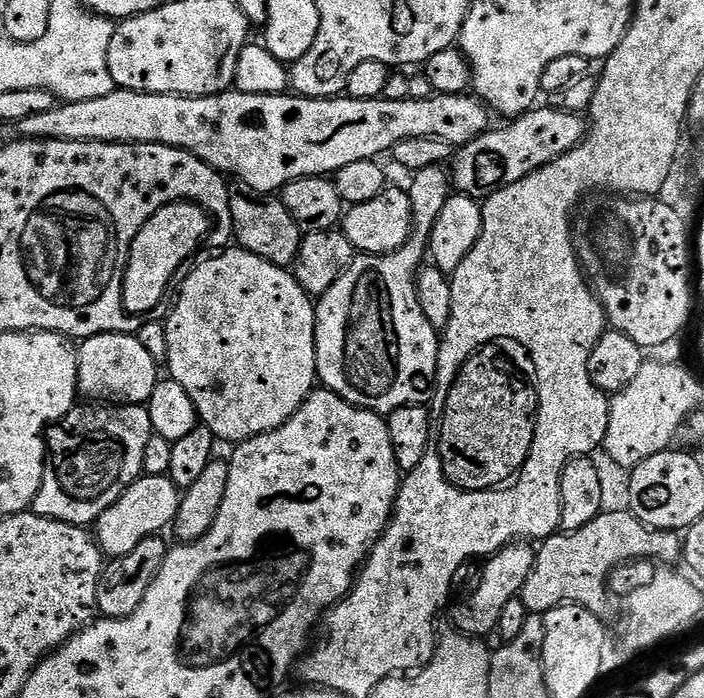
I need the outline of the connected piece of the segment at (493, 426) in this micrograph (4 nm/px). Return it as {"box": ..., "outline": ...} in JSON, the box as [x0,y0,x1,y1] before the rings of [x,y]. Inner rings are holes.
{"box":[438,340,540,492],"outline":[[[495,340],[490,342],[485,348],[480,348],[473,354],[471,358],[462,366],[462,370],[458,374],[458,378],[454,382],[454,386],[448,390],[446,404],[442,407],[444,417],[438,420],[438,447],[440,457],[442,458],[442,466],[446,478],[455,488],[461,488],[464,492],[491,492],[501,486],[507,485],[523,468],[528,461],[528,455],[532,449],[534,442],[534,434],[536,433],[536,414],[540,410],[540,395],[536,389],[536,371],[534,370],[534,362],[532,356],[528,353],[528,348],[522,346],[522,342],[517,340]]]}

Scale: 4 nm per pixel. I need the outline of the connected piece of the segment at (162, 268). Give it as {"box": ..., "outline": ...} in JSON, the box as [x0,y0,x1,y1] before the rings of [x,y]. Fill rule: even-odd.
{"box":[123,201,211,316],"outline":[[[188,201],[167,204],[143,224],[131,244],[124,271],[123,306],[128,313],[146,316],[154,306],[165,301],[172,278],[199,244],[207,239],[211,225],[208,213]]]}

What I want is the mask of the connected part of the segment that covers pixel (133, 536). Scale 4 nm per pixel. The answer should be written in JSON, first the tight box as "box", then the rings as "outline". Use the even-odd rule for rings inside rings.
{"box":[94,475,181,557],"outline":[[[141,475],[121,494],[118,502],[114,502],[114,506],[110,506],[96,519],[94,535],[105,557],[130,554],[130,550],[134,550],[142,538],[161,535],[165,531],[163,528],[175,521],[181,495],[181,489],[177,488],[169,476]]]}

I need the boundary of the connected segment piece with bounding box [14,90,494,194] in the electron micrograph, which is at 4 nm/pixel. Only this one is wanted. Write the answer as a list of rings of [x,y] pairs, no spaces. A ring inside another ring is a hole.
[[[117,90],[106,94],[106,98],[90,98],[86,102],[70,102],[69,104],[60,102],[56,107],[46,110],[45,113],[32,114],[30,117],[22,118],[14,124],[15,130],[20,132],[19,135],[26,140],[73,140],[74,142],[110,142],[111,144],[165,144],[186,150],[202,162],[206,162],[211,168],[216,168],[225,177],[233,178],[237,176],[239,183],[246,188],[252,188],[256,192],[265,194],[276,194],[283,190],[287,184],[294,182],[298,178],[307,176],[323,176],[335,174],[342,170],[342,166],[350,166],[350,162],[362,162],[363,160],[376,160],[380,155],[391,153],[395,144],[402,142],[406,138],[435,138],[453,146],[468,144],[474,138],[489,131],[493,127],[494,116],[489,108],[476,99],[475,95],[465,94],[462,96],[442,96],[434,94],[425,100],[355,100],[346,94],[341,94],[335,98],[327,100],[315,100],[309,96],[298,96],[295,94],[281,94],[279,96],[267,96],[266,94],[246,94],[229,90],[219,92],[216,96],[159,96],[149,92],[126,92]]]

